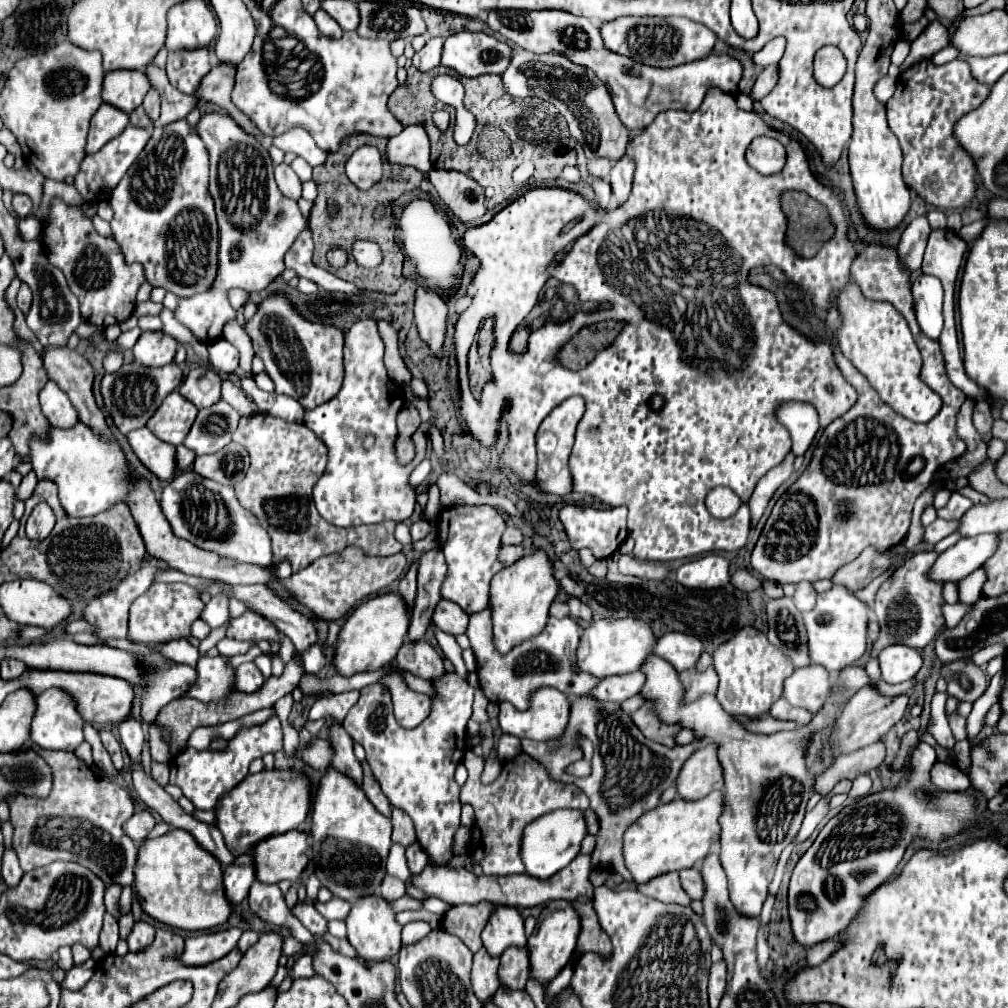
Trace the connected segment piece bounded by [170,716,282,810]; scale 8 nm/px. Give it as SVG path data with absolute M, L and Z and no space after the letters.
M274 716L262 726L240 730L232 740L228 740L226 752L196 752L194 748L186 748L170 762L170 782L182 790L182 794L194 804L196 810L214 810L222 794L230 792L248 776L248 766L254 758L262 758L264 754L276 754L280 750L282 726L280 720Z

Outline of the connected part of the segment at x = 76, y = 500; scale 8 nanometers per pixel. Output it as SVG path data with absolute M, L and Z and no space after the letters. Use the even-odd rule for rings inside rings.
M78 422L70 430L52 428L50 438L46 442L42 442L40 438L32 438L30 450L32 450L30 462L34 466L34 474L38 478L56 482L60 504L68 516L72 516L72 518L94 516L98 512L104 512L118 500L122 500L122 456L118 456L118 452L114 452L114 448L106 448L106 444L102 444L102 440L94 440L94 434L90 432L90 428L82 426L82 422Z

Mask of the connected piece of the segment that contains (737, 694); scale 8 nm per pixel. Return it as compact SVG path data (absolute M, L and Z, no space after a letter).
M746 626L732 640L718 646L714 650L714 668L720 678L718 686L718 702L722 708L732 716L746 716L746 718L760 718L770 712L772 704L782 696L784 680L794 672L792 660L784 656L782 650L772 646L760 630Z

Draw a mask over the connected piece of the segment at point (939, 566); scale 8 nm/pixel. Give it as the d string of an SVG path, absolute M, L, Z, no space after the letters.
M982 534L976 538L960 538L954 546L944 550L932 568L928 570L928 580L934 582L958 582L970 572L978 570L994 548L998 546L998 534Z

